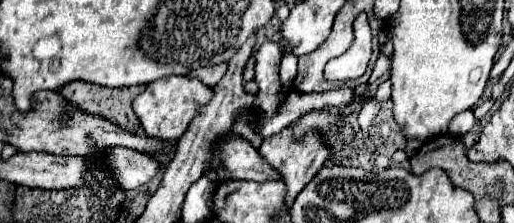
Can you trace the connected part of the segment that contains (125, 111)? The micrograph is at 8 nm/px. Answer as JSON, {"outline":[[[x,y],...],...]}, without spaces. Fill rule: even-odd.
{"outline":[[[73,81],[65,85],[59,93],[65,99],[73,101],[79,109],[103,115],[121,125],[123,129],[127,129],[129,133],[135,133],[139,129],[139,119],[137,115],[133,115],[133,101],[139,93],[143,93],[143,85],[109,89],[85,81]]]}

